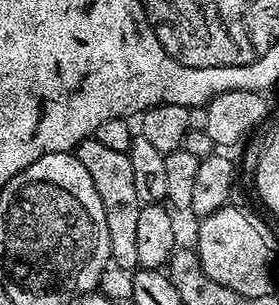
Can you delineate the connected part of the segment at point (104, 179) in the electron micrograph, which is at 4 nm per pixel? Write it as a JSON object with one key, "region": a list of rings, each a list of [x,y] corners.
{"region":[[[94,138],[82,140],[75,148],[74,156],[85,166],[89,178],[93,178],[93,187],[101,197],[101,206],[105,206],[105,226],[109,226],[109,250],[111,264],[119,268],[139,268],[137,262],[137,214],[140,210],[137,189],[133,179],[133,165],[129,163],[126,152],[112,150],[97,142]]]}

